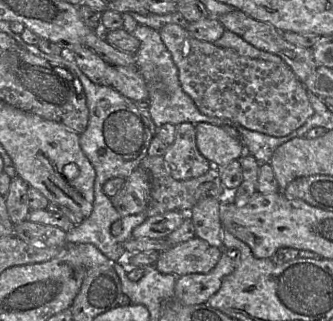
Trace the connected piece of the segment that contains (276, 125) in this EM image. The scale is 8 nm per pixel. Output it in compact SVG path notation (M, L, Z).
M167 24L159 32L178 69L184 92L192 98L202 114L225 119L232 124L237 123L244 128L274 137L291 134L313 115L305 86L285 62L276 63L239 55L232 49L193 37L178 24Z

